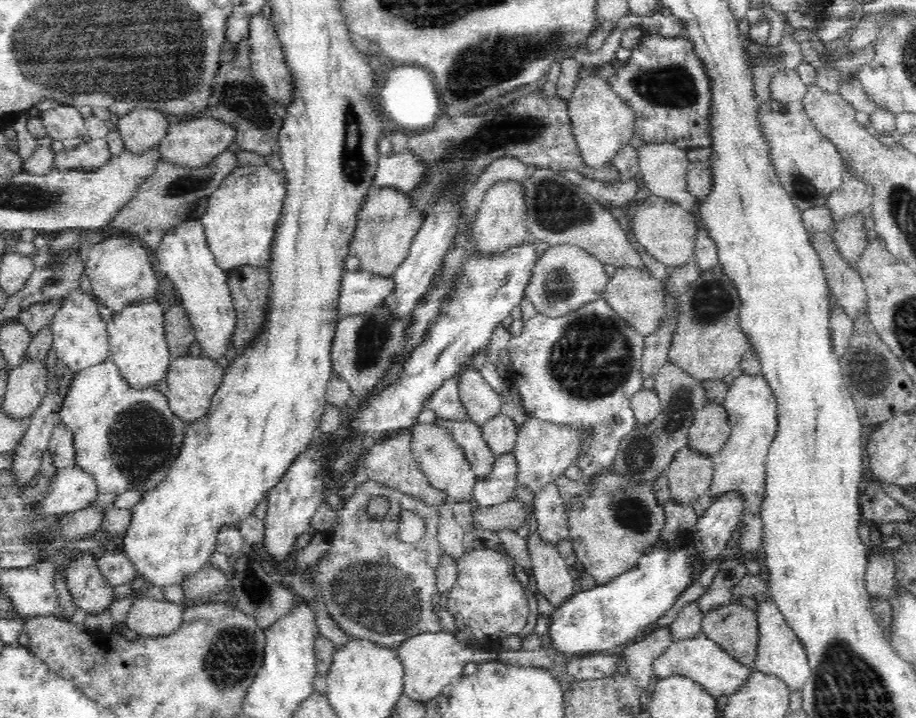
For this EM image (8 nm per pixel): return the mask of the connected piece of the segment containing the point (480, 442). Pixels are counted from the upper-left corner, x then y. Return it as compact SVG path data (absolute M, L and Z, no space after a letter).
M438 419L438 421L444 423L454 433L454 441L460 443L460 446L465 450L466 458L475 474L477 483L488 480L490 474L492 474L496 456L484 440L481 428L471 420L454 422Z

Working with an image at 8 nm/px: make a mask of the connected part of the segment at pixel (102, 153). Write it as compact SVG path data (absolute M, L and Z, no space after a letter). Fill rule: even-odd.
M106 137L82 141L71 149L64 150L55 156L55 167L59 170L85 168L96 170L110 158L110 145Z

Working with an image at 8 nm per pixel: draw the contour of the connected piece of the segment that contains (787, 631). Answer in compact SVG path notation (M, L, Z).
M772 597L757 603L758 608L756 608L755 613L757 616L758 650L754 670L779 676L787 683L791 692L799 692L802 690L804 682L811 675L810 663L804 643L794 633L792 627L788 625L785 616L781 613Z

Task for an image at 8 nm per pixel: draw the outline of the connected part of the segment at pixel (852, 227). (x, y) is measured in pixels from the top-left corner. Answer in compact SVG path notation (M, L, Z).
M856 212L844 216L835 223L836 231L831 234L839 252L848 259L850 266L859 259L869 242L866 236L866 216L868 212Z

